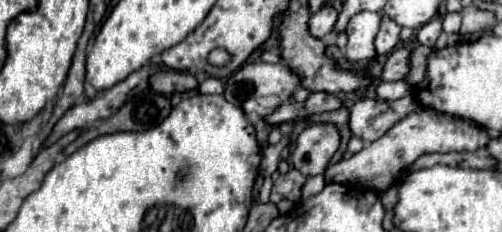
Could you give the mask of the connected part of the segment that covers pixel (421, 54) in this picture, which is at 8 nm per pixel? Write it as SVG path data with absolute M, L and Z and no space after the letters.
M419 44L410 55L410 72L408 78L408 84L411 88L420 84L426 76L426 62L428 62L428 56L430 56L430 48Z

